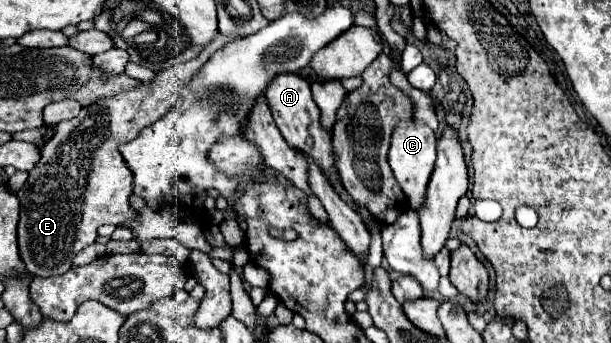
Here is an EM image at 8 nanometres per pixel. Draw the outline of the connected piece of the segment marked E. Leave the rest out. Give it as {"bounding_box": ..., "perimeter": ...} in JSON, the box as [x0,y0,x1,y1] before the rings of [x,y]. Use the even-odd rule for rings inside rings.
{"bounding_box":[17,33,237,277],"perimeter":[[[217,33],[215,39],[207,47],[203,47],[203,51],[195,59],[159,71],[151,83],[139,83],[135,89],[121,91],[113,97],[101,97],[99,101],[83,107],[71,121],[61,121],[55,127],[55,135],[41,149],[39,163],[29,173],[27,183],[17,191],[17,197],[21,201],[21,219],[17,225],[19,255],[29,273],[33,273],[35,277],[63,275],[71,269],[73,257],[97,239],[97,229],[101,225],[113,223],[119,227],[137,217],[137,211],[129,203],[129,197],[133,193],[133,173],[131,169],[127,169],[119,147],[137,137],[143,127],[155,123],[161,115],[165,115],[177,103],[177,89],[185,87],[191,81],[191,77],[209,61],[207,57],[235,39],[237,37],[233,35]]]}

